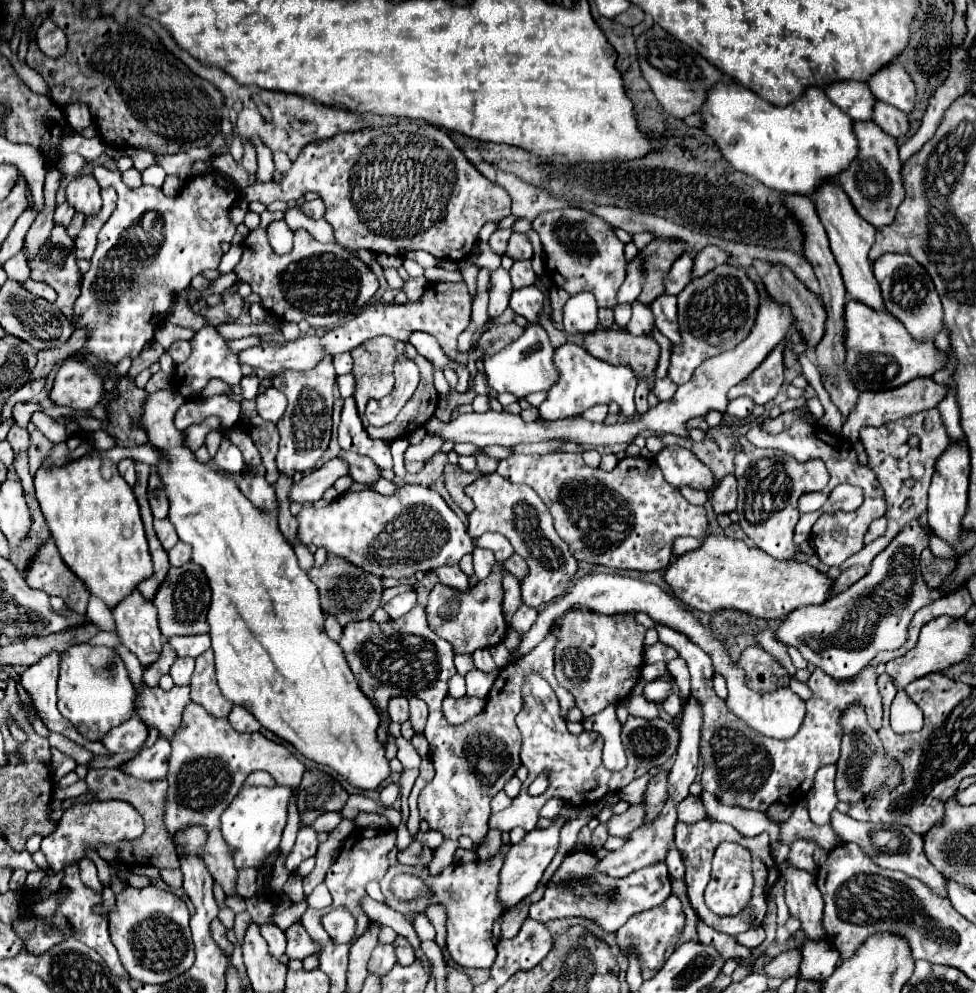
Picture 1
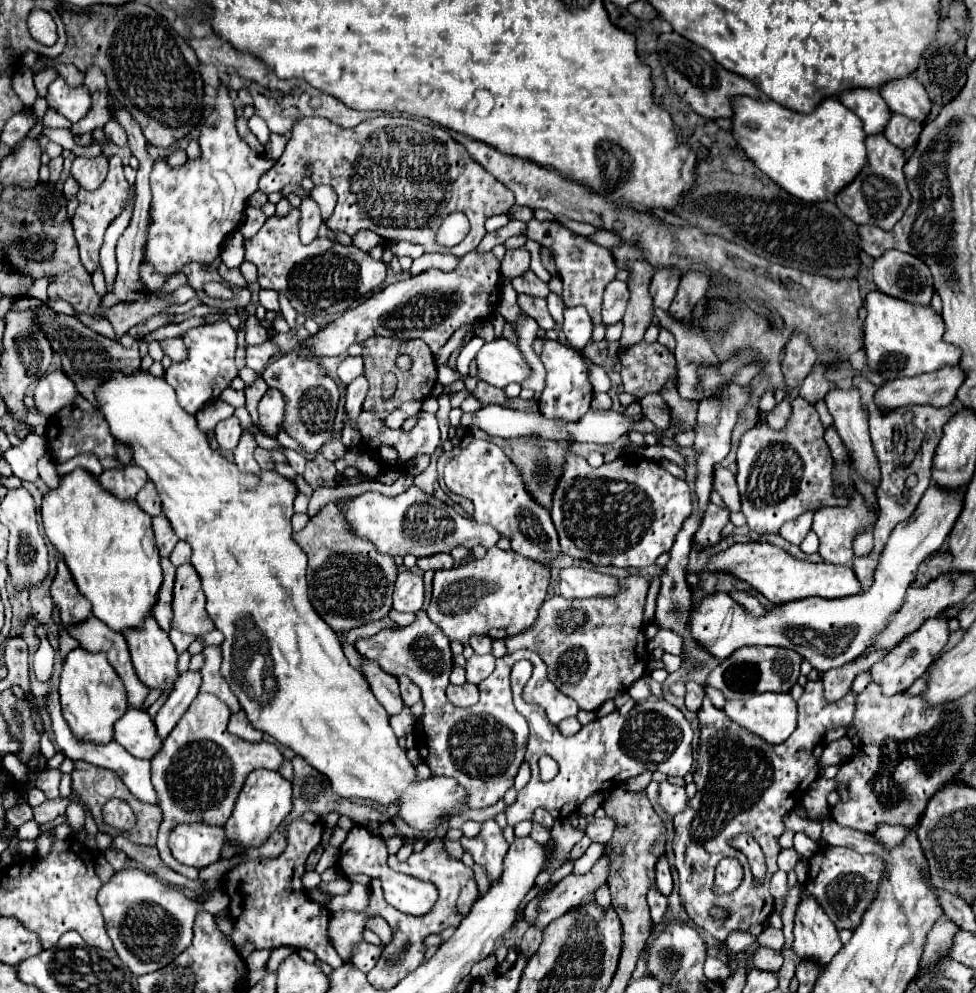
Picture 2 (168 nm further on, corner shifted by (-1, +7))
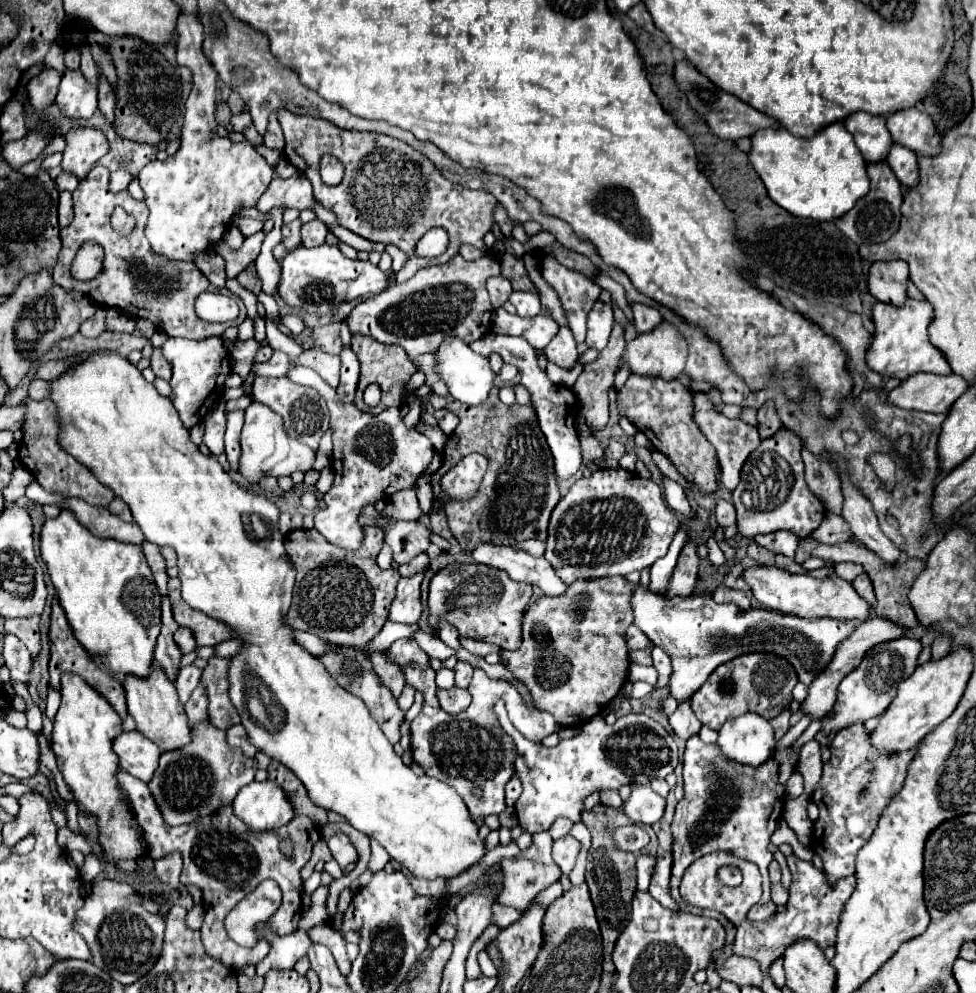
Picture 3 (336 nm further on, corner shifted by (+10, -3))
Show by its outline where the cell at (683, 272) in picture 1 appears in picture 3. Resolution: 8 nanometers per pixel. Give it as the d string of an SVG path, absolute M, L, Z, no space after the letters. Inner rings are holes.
M632 306L634 312L634 330L636 334L644 334L644 332L652 332L660 322L660 312L650 308L650 306Z

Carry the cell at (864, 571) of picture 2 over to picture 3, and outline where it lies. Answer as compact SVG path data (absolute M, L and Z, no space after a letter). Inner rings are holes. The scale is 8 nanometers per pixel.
M860 574L854 582L852 582L854 590L870 604L870 606L876 606L876 598L874 598L874 588L872 588L872 582L868 578L868 574Z

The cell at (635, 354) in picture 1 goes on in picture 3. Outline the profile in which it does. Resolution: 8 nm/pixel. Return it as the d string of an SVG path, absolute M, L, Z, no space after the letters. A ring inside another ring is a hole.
M630 376L624 388L618 392L618 410L620 416L626 416L646 438L652 446L662 452L674 468L698 488L702 496L710 496L718 488L718 474L720 464L716 458L716 450L702 434L700 426L692 416L692 394L678 382L660 382L660 378L640 378Z

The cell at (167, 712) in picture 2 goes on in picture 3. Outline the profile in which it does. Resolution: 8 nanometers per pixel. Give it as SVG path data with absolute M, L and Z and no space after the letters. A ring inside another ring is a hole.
M188 664L188 666L182 666L180 668L180 674L176 678L176 690L180 694L180 702L186 704L188 696L192 694L192 690L198 686L200 682L200 676L202 676L202 668L194 666L194 664Z

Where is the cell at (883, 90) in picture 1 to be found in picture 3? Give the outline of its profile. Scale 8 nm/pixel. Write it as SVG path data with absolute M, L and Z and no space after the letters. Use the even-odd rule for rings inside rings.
M908 108L896 114L890 114L886 126L896 144L906 146L916 156L938 156L940 154L940 136L928 114L920 108Z

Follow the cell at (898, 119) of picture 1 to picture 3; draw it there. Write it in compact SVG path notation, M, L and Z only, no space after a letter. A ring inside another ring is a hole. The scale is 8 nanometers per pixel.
M894 144L886 162L904 188L910 188L910 190L912 190L912 186L916 188L916 184L918 184L918 156L912 154L912 150L908 150L900 144Z

